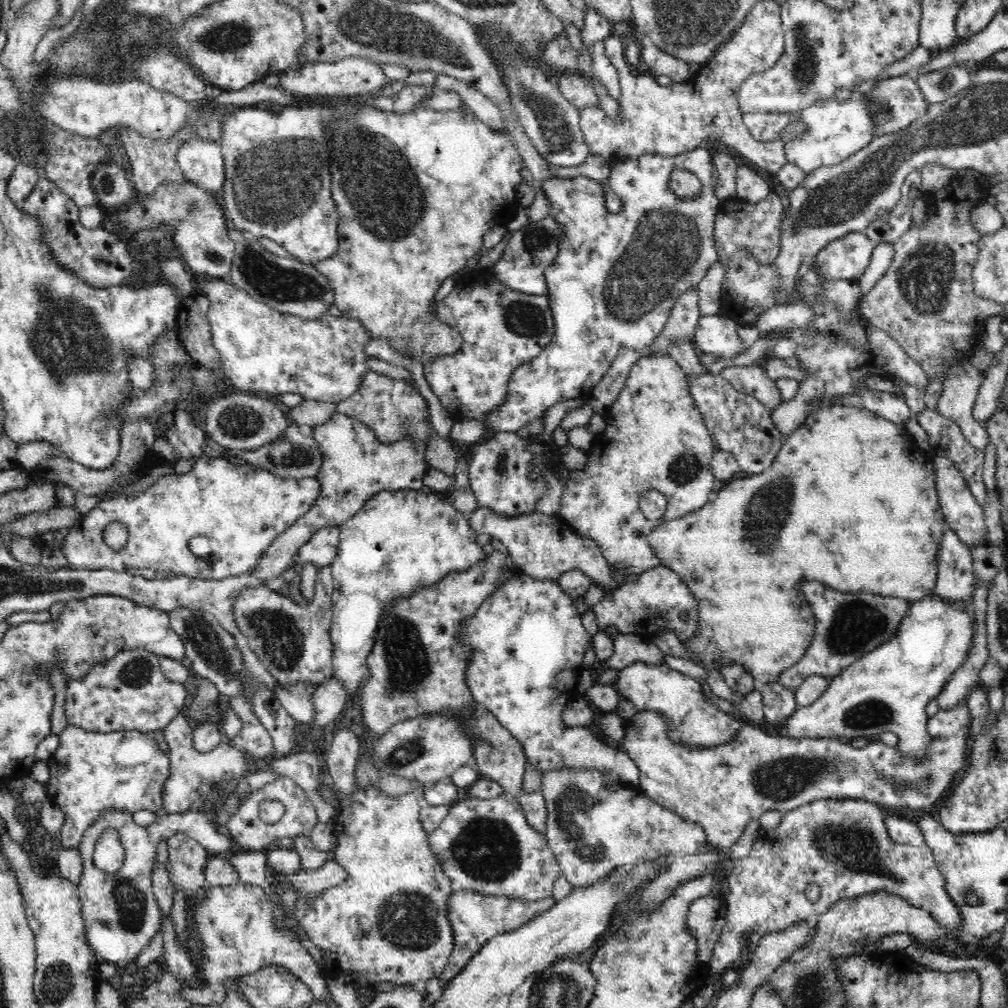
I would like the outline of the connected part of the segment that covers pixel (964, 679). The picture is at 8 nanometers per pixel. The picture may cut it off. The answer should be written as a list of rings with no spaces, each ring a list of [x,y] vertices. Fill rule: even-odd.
[[[977,620],[974,622],[970,654],[968,654],[966,662],[954,672],[950,682],[944,686],[945,690],[937,696],[939,710],[954,709],[967,699],[972,688],[981,681],[980,670],[982,670],[988,656],[985,624]]]

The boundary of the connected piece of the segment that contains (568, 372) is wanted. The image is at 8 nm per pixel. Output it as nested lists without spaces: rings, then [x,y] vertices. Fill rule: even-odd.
[[[696,147],[694,150],[686,151],[679,154],[676,157],[665,157],[660,154],[643,154],[638,158],[625,158],[620,157],[608,160],[610,167],[610,176],[608,176],[608,183],[601,184],[592,178],[586,176],[577,176],[575,178],[562,178],[562,177],[550,177],[543,180],[539,187],[542,188],[544,194],[550,201],[550,212],[548,216],[554,219],[554,223],[558,223],[562,227],[562,242],[560,242],[560,250],[558,250],[558,256],[554,258],[554,262],[550,263],[544,269],[544,275],[546,276],[546,285],[548,285],[548,297],[550,308],[553,314],[554,334],[552,335],[550,344],[538,354],[537,358],[532,361],[525,362],[524,367],[518,367],[511,374],[510,382],[507,386],[506,400],[498,405],[495,409],[489,410],[482,418],[483,424],[491,432],[499,432],[501,434],[505,432],[516,432],[525,428],[530,422],[534,422],[536,419],[540,419],[545,410],[548,410],[554,404],[558,402],[576,400],[580,398],[586,398],[590,394],[591,390],[600,382],[603,374],[611,367],[611,364],[621,354],[622,350],[632,350],[642,352],[644,348],[650,347],[654,339],[662,332],[665,327],[668,317],[671,315],[671,310],[676,304],[676,300],[689,292],[691,289],[698,287],[698,284],[706,276],[708,268],[718,260],[718,252],[716,251],[716,245],[714,245],[715,238],[715,220],[718,213],[718,205],[720,199],[715,193],[717,187],[717,178],[715,172],[715,164],[711,159],[712,156],[707,149]],[[676,168],[684,168],[688,172],[692,172],[696,178],[700,179],[702,188],[700,194],[693,199],[678,199],[676,194],[670,189],[670,174],[672,170]],[[606,188],[612,190],[614,194],[620,197],[623,202],[622,210],[618,214],[611,214],[608,212],[604,203],[606,194]]]

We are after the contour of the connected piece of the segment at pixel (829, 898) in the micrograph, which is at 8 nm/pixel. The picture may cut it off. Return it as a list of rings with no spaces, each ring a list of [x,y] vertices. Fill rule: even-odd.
[[[825,799],[825,800],[815,800],[808,802],[808,804],[799,806],[794,810],[785,812],[781,816],[781,824],[774,830],[761,830],[758,837],[753,842],[753,846],[749,851],[749,854],[739,859],[733,860],[731,865],[731,874],[728,877],[728,890],[730,894],[725,897],[726,901],[726,924],[724,924],[724,930],[718,942],[714,946],[714,954],[707,961],[709,971],[712,975],[724,972],[724,969],[728,969],[728,966],[733,965],[734,960],[738,957],[738,950],[740,949],[740,936],[743,932],[748,932],[748,930],[753,930],[753,932],[758,933],[759,935],[768,934],[769,932],[784,930],[784,928],[796,924],[798,921],[803,921],[804,919],[808,921],[814,921],[816,916],[824,914],[830,906],[835,902],[838,902],[845,898],[854,898],[861,896],[861,894],[866,894],[869,892],[876,892],[877,890],[883,890],[883,892],[894,893],[902,899],[906,899],[908,903],[912,903],[915,907],[918,907],[922,910],[926,910],[942,925],[950,930],[951,933],[956,934],[957,930],[960,927],[960,911],[958,907],[952,902],[952,897],[948,895],[946,891],[944,877],[936,864],[934,854],[932,849],[926,844],[920,847],[912,845],[903,845],[894,842],[891,837],[888,835],[888,830],[885,824],[884,817],[886,813],[880,806],[874,803],[869,803],[867,800],[860,799]],[[810,882],[816,882],[821,888],[820,897],[816,902],[811,902],[806,895],[804,895],[804,890]]]

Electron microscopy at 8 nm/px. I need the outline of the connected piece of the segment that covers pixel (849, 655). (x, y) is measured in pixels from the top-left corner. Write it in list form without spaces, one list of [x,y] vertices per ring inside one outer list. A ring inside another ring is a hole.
[[[802,582],[798,585],[800,594],[809,604],[815,625],[814,636],[802,658],[789,669],[783,670],[775,680],[792,693],[795,693],[798,686],[809,676],[824,676],[830,679],[838,676],[846,667],[874,650],[874,647],[879,647],[893,637],[910,604],[910,601],[903,598],[878,596],[864,591],[838,592],[818,582]]]

